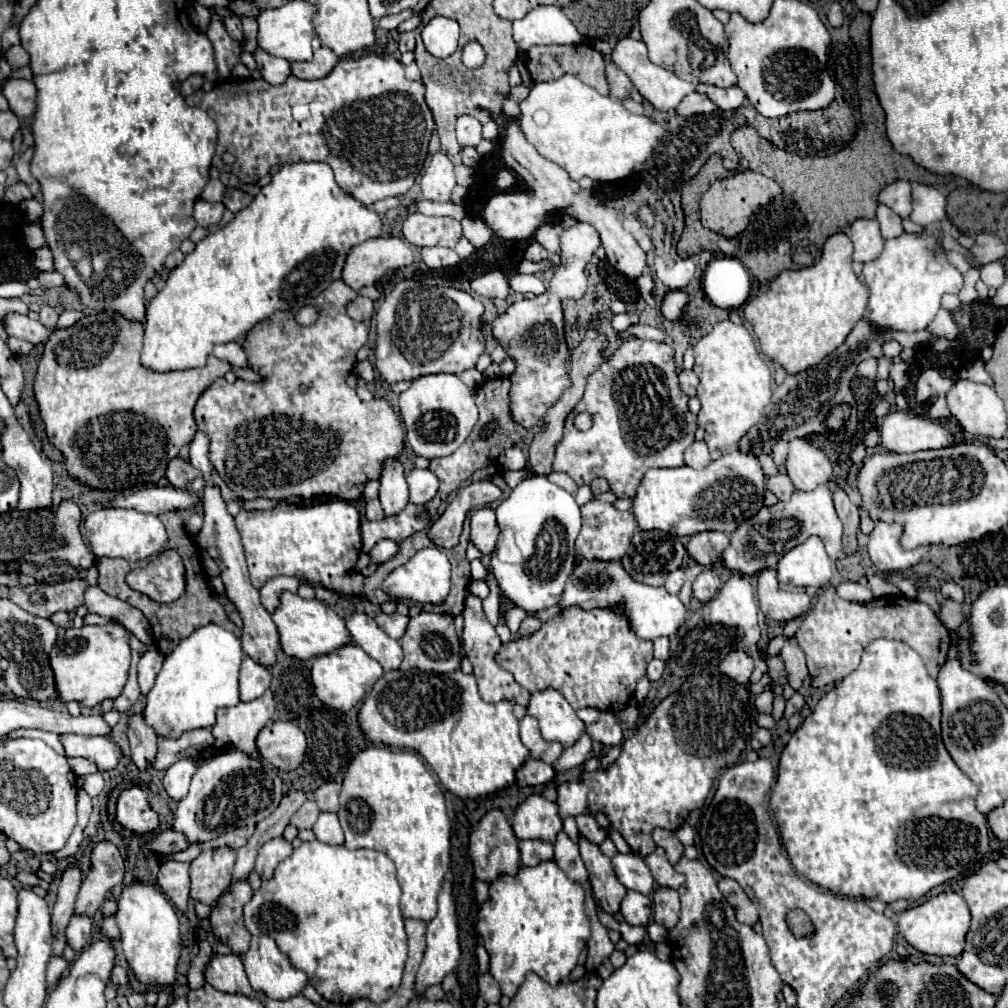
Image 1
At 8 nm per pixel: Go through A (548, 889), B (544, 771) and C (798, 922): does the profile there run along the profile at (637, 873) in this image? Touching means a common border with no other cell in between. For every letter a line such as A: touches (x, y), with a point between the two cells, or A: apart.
A: apart
B: apart
C: apart

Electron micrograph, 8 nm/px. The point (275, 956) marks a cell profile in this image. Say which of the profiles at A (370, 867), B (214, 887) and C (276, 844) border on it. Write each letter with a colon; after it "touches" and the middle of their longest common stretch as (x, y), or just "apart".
A: touches (283, 954)
B: apart
C: apart

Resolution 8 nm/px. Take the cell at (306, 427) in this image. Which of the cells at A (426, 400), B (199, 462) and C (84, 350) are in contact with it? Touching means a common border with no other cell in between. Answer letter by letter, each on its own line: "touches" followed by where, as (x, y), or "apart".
A: touches (403, 426)
B: touches (216, 470)
C: touches (198, 399)

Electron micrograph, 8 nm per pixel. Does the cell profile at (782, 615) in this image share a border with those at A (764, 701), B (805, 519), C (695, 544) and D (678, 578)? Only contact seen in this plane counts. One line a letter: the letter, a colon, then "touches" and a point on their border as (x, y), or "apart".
A: apart
B: touches (762, 570)
C: apart
D: apart

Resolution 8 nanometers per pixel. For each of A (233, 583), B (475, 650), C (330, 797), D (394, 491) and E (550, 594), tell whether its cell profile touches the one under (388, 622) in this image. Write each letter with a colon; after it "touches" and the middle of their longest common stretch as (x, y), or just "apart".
A: apart
B: apart
C: apart
D: apart
E: apart

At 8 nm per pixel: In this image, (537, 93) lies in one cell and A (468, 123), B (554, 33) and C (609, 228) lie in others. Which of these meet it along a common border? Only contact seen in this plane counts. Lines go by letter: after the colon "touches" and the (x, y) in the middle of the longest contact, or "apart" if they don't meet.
A: apart
B: apart
C: touches (536, 149)

